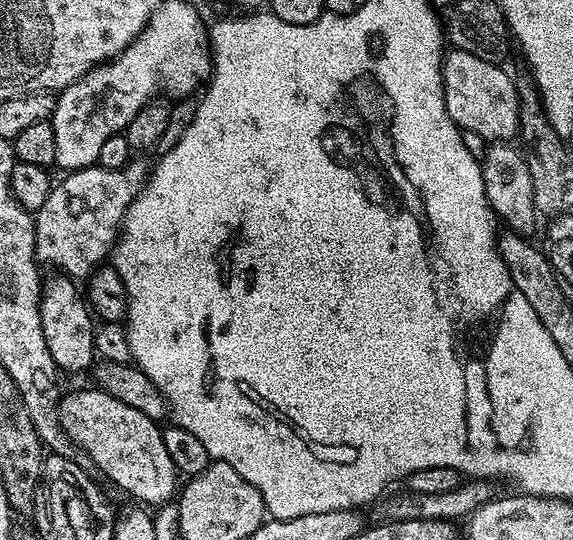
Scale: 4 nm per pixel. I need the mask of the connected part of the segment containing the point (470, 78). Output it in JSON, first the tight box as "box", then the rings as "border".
{"box":[443,49,520,141],"border":[[[452,49],[443,56],[444,108],[461,132],[473,131],[486,141],[508,141],[517,134],[520,106],[516,81],[504,69],[499,63],[482,61],[482,57],[465,51]]]}

